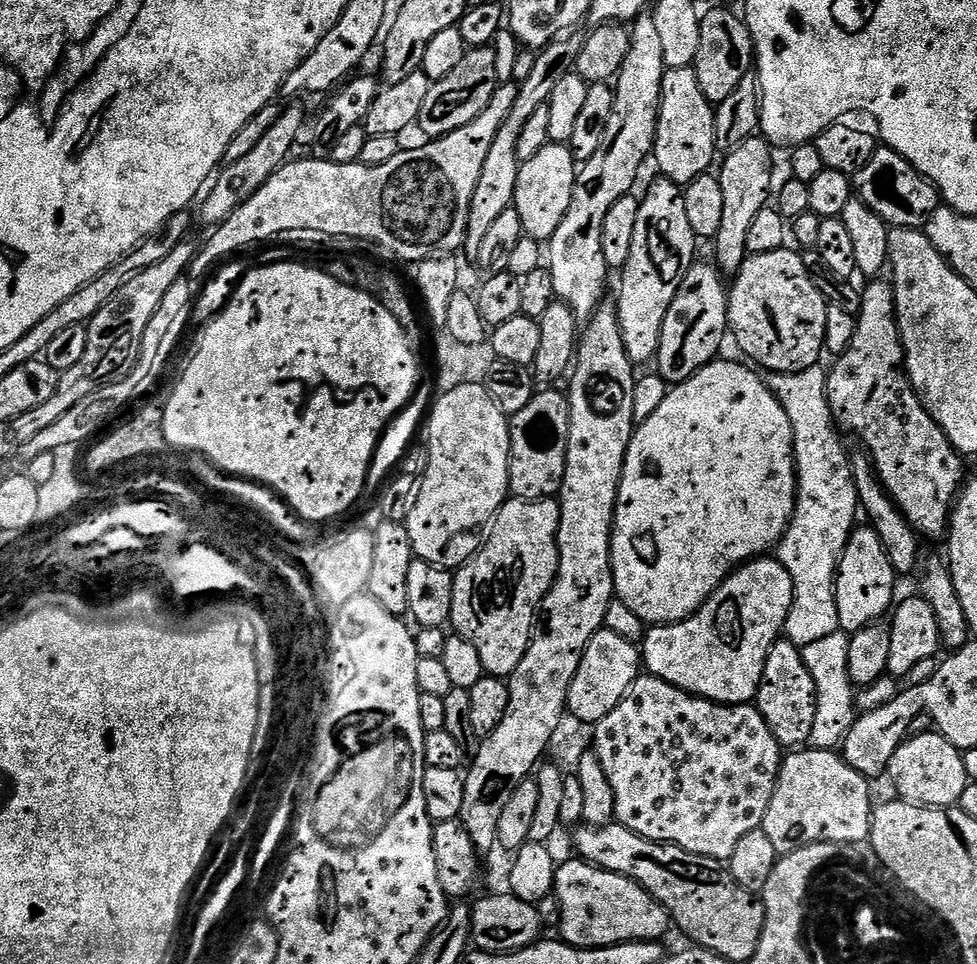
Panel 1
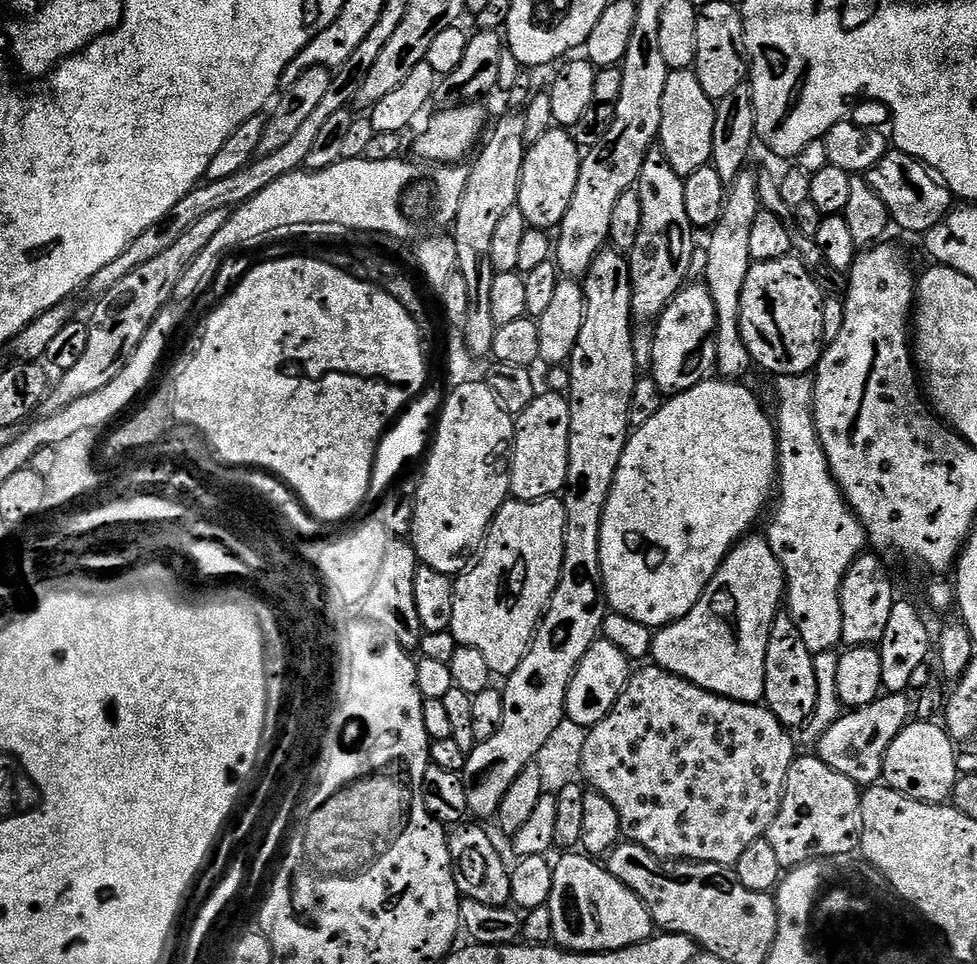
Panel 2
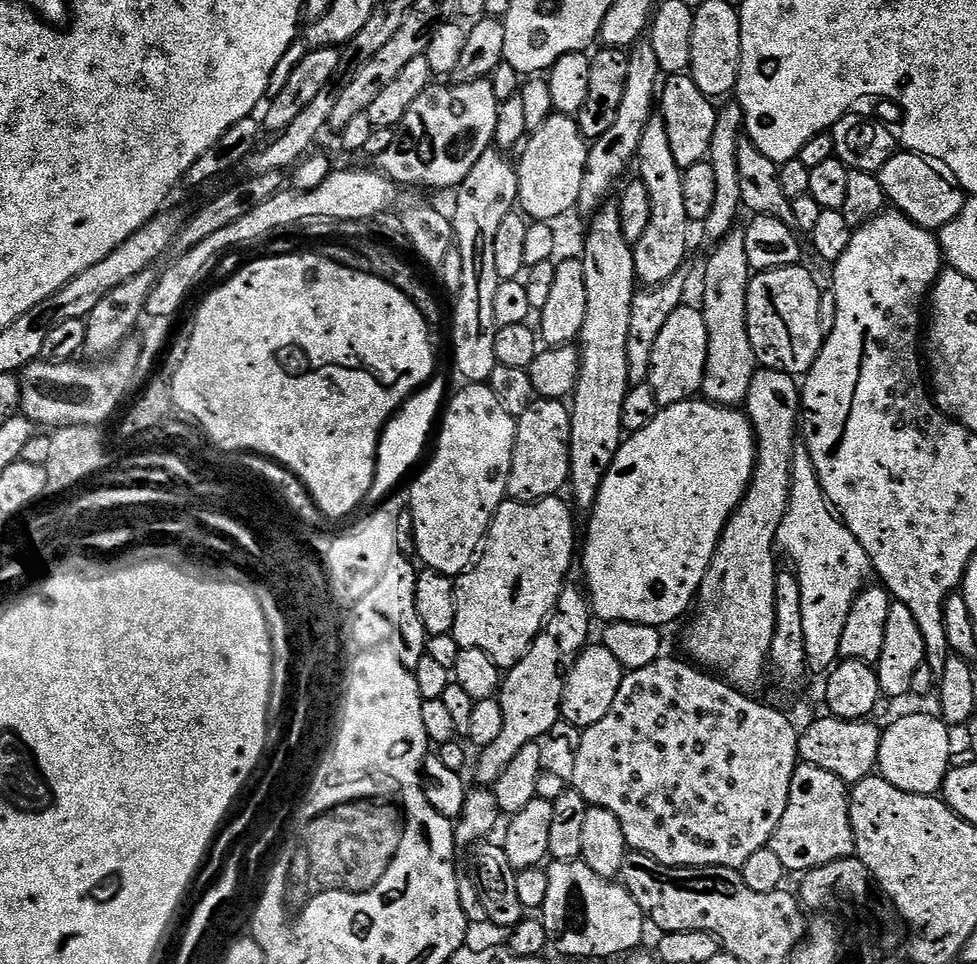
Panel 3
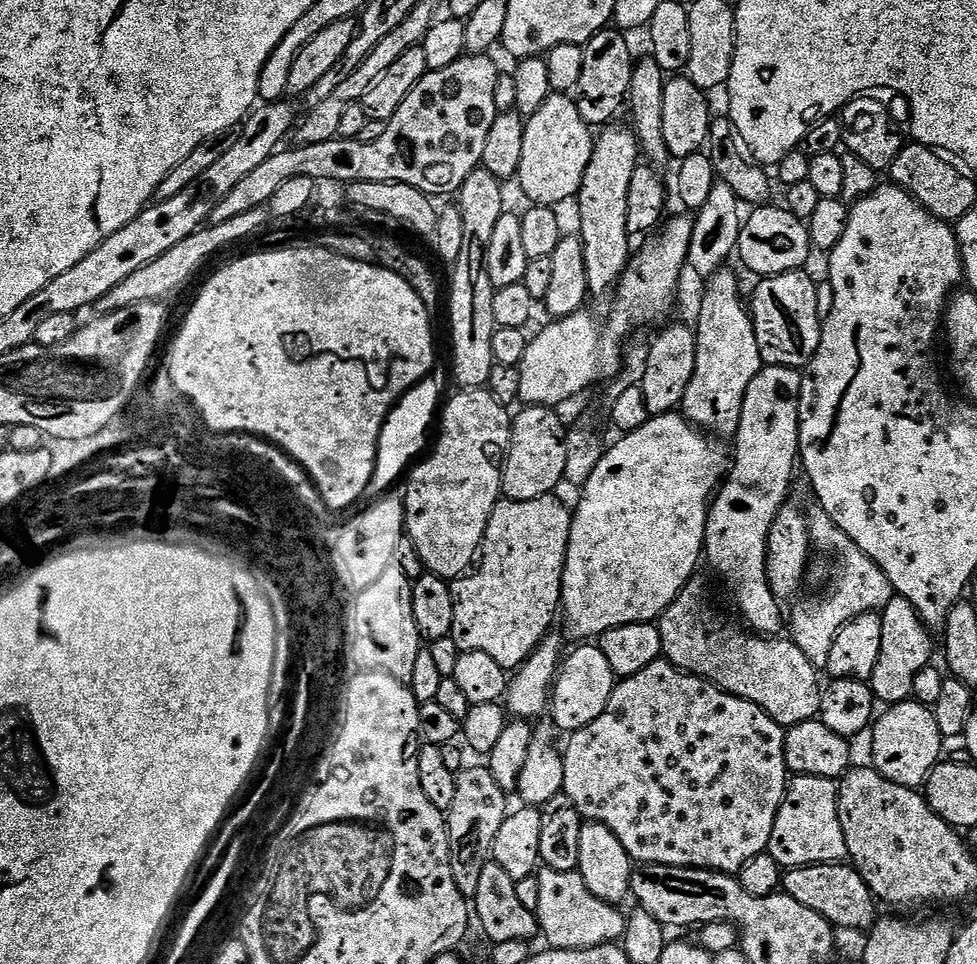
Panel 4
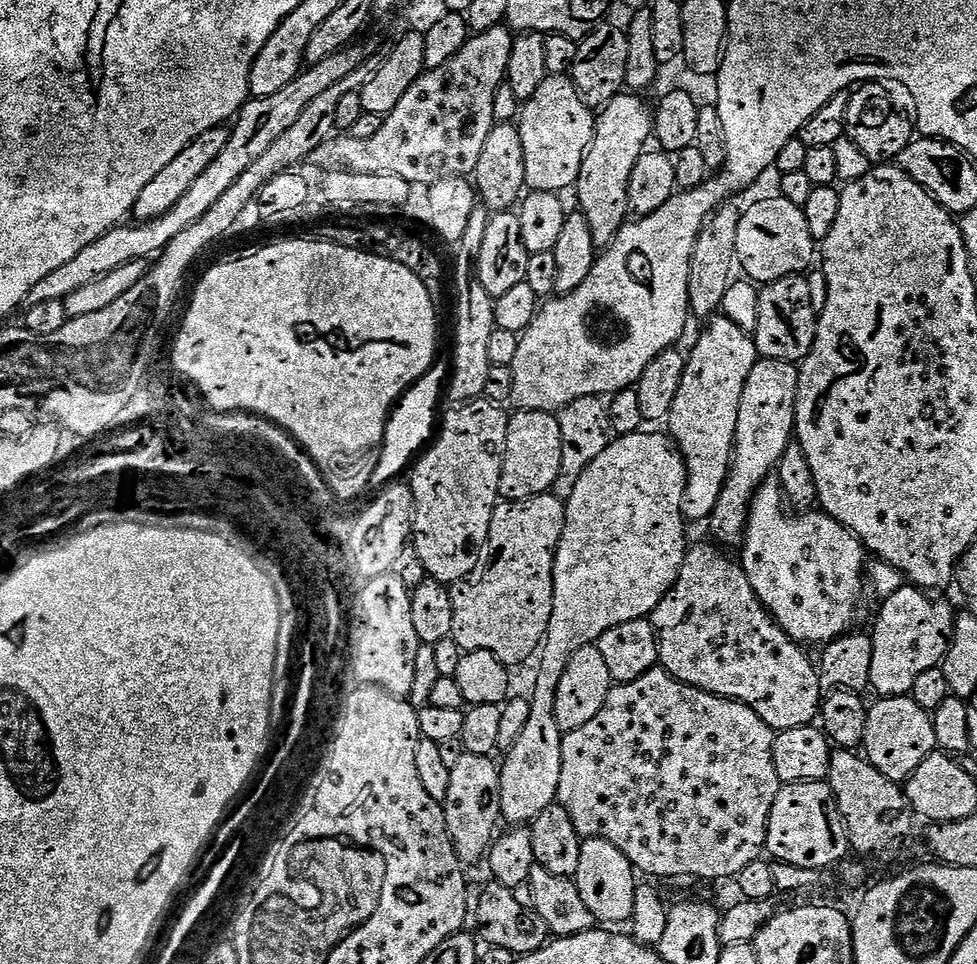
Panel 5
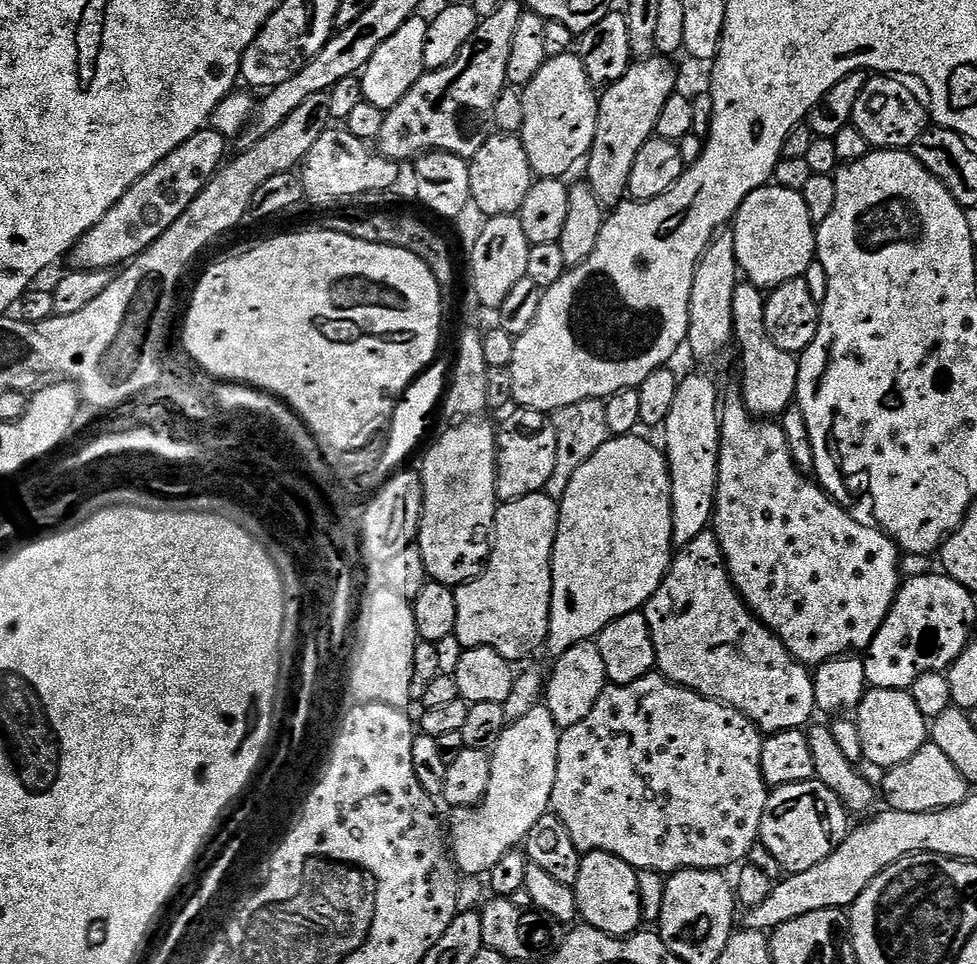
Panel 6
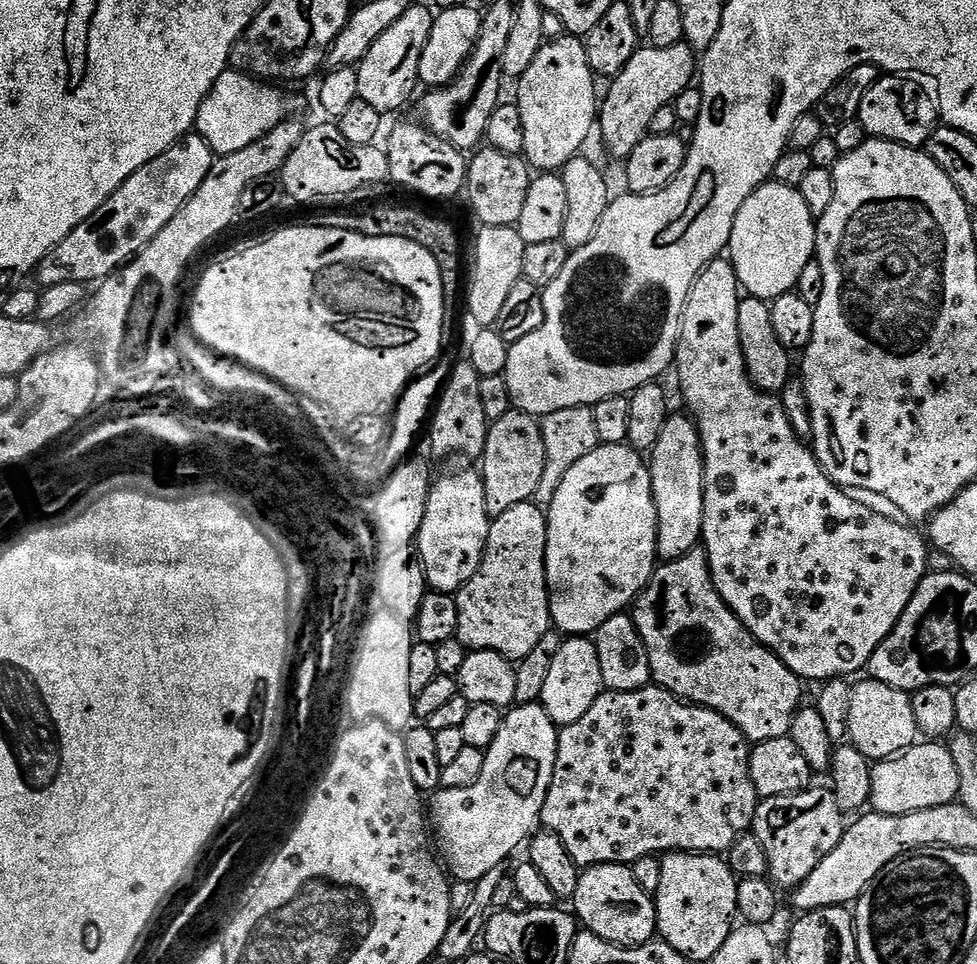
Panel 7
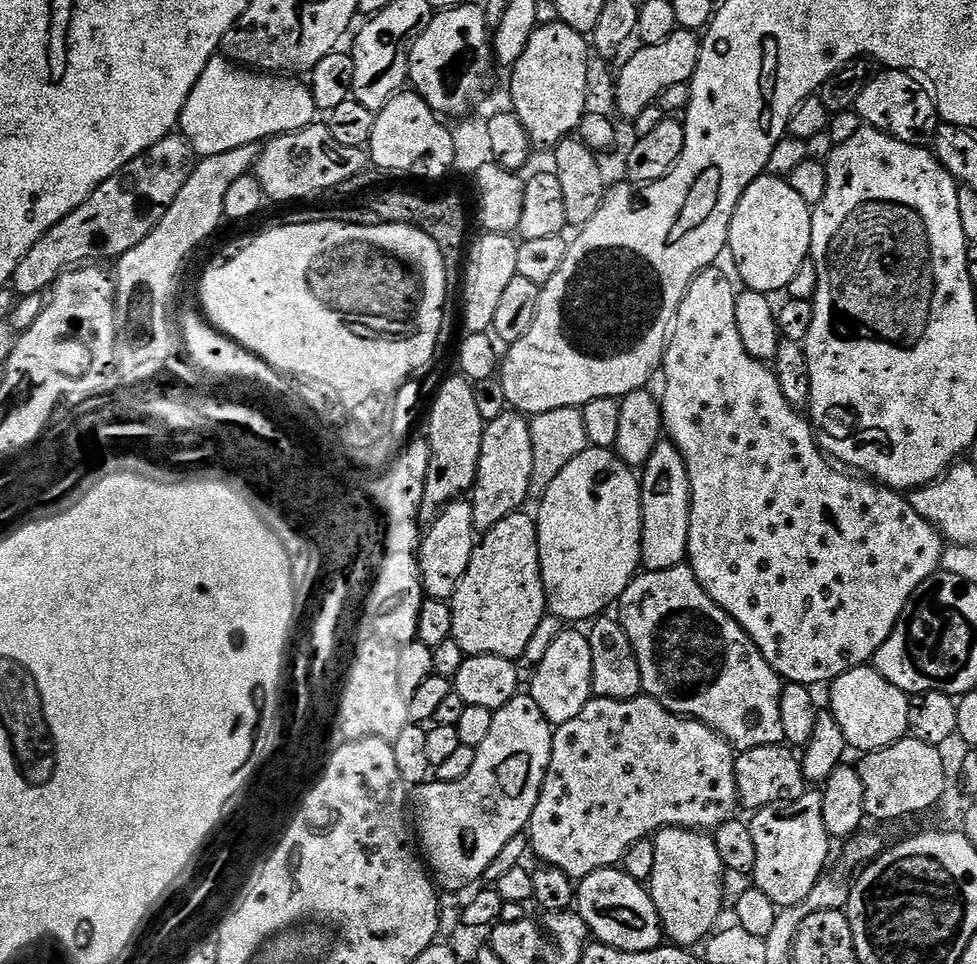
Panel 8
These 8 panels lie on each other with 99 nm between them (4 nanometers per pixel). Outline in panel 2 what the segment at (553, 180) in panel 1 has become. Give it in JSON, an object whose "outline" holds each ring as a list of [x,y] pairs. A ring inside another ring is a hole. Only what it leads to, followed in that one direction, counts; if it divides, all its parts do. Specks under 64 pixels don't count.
{"outline":[[[559,126],[548,129],[538,142],[527,145],[522,166],[522,178],[520,179],[520,199],[518,206],[526,218],[526,222],[533,228],[541,230],[555,229],[562,222],[566,210],[570,206],[570,198],[574,198],[574,186],[578,186],[578,170],[582,159],[582,149],[572,138],[571,131]]]}

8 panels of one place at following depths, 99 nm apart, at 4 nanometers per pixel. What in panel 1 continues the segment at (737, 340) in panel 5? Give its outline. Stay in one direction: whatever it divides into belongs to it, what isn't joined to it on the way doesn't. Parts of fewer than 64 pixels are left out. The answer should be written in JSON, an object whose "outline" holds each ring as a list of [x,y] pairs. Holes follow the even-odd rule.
{"outline":[[[763,135],[751,136],[742,146],[733,148],[723,157],[724,165],[718,170],[718,177],[722,186],[723,213],[722,222],[714,237],[717,246],[715,263],[721,273],[735,274],[740,271],[750,253],[746,234],[750,234],[750,226],[754,218],[763,208],[769,207],[770,197],[774,192],[772,184],[772,152],[773,145],[764,139]]]}

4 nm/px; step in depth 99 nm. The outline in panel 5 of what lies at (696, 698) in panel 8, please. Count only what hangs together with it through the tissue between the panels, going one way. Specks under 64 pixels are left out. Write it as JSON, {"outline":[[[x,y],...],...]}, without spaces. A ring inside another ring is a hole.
{"outline":[[[693,543],[689,547],[674,586],[651,614],[650,619],[660,642],[659,667],[684,684],[750,706],[754,714],[758,714],[758,718],[772,728],[773,733],[812,724],[822,703],[817,665],[764,609],[743,567],[733,557],[732,561],[730,557],[723,556],[719,552],[721,549],[712,544]]]}

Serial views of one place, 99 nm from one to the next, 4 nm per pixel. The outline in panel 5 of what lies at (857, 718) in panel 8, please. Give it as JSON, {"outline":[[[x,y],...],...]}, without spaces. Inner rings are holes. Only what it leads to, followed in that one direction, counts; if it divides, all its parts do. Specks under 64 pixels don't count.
{"outline":[[[911,695],[889,696],[875,701],[868,709],[866,734],[862,745],[863,755],[886,778],[897,782],[907,781],[908,777],[922,766],[930,753],[937,751],[936,735],[929,712],[922,710]]]}

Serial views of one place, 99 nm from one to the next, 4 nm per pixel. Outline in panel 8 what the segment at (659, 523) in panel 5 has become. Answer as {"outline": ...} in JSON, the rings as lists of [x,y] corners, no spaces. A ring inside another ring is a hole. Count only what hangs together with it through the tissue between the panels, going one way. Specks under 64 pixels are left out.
{"outline":[[[589,446],[573,461],[562,467],[562,472],[550,483],[538,501],[540,513],[534,519],[538,530],[540,573],[548,612],[561,622],[588,620],[599,617],[615,605],[641,571],[640,547],[642,546],[642,498],[640,476],[629,468],[615,451]],[[492,723],[490,734],[482,741],[482,746],[475,749],[476,757],[474,766],[470,766],[470,774],[457,780],[429,782],[415,789],[414,836],[431,875],[441,889],[449,888],[456,892],[459,888],[466,887],[471,880],[479,881],[490,862],[494,862],[494,858],[502,854],[502,846],[506,846],[510,838],[521,835],[527,829],[534,814],[534,806],[538,806],[542,782],[546,778],[552,753],[553,725],[539,723]]]}

